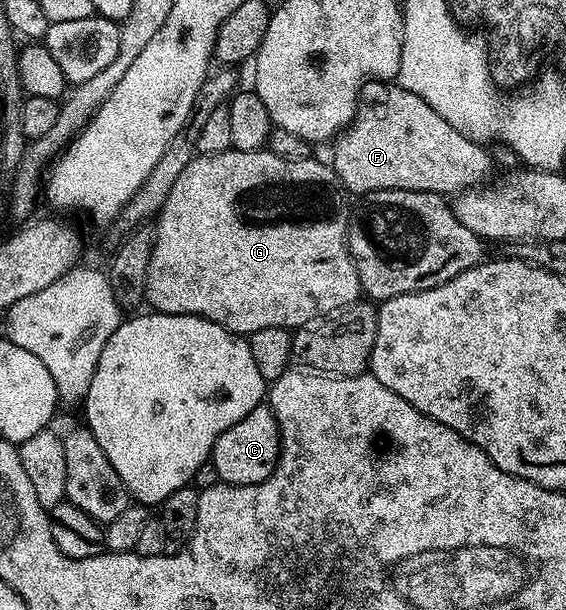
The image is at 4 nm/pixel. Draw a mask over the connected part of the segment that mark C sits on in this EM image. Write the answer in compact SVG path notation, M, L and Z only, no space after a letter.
M270 405L253 408L253 412L245 416L245 420L237 420L233 428L221 432L209 460L217 470L220 483L252 486L269 480L279 463L279 425Z

